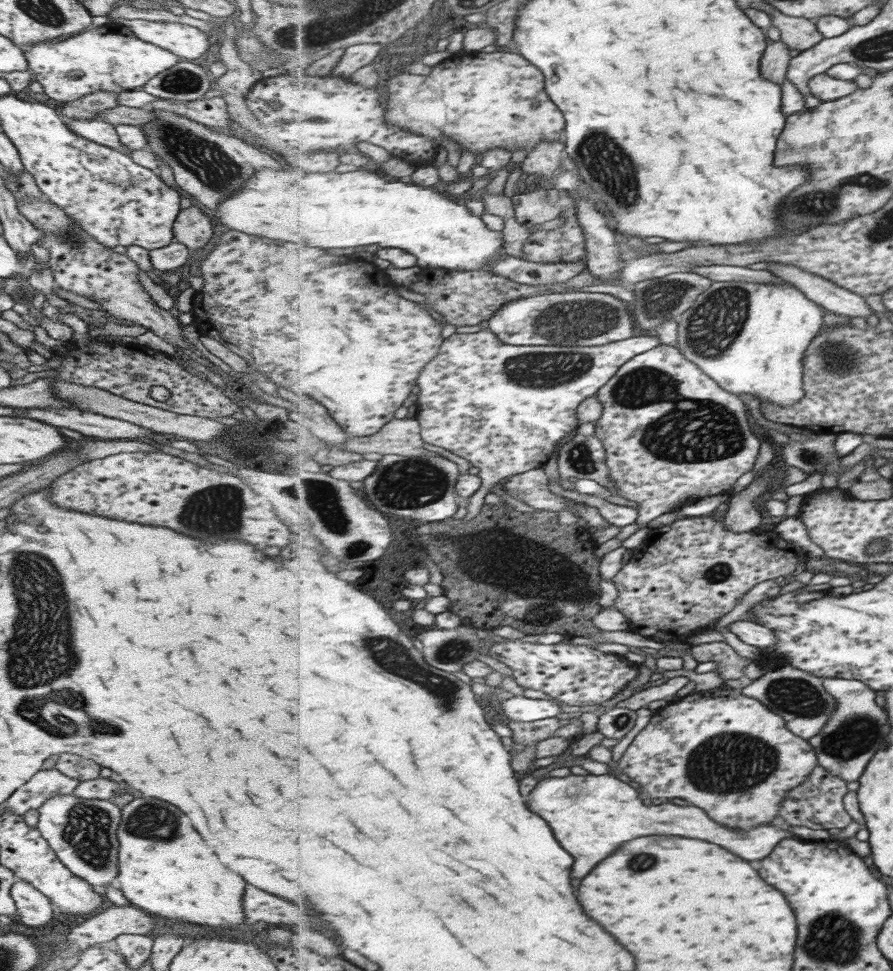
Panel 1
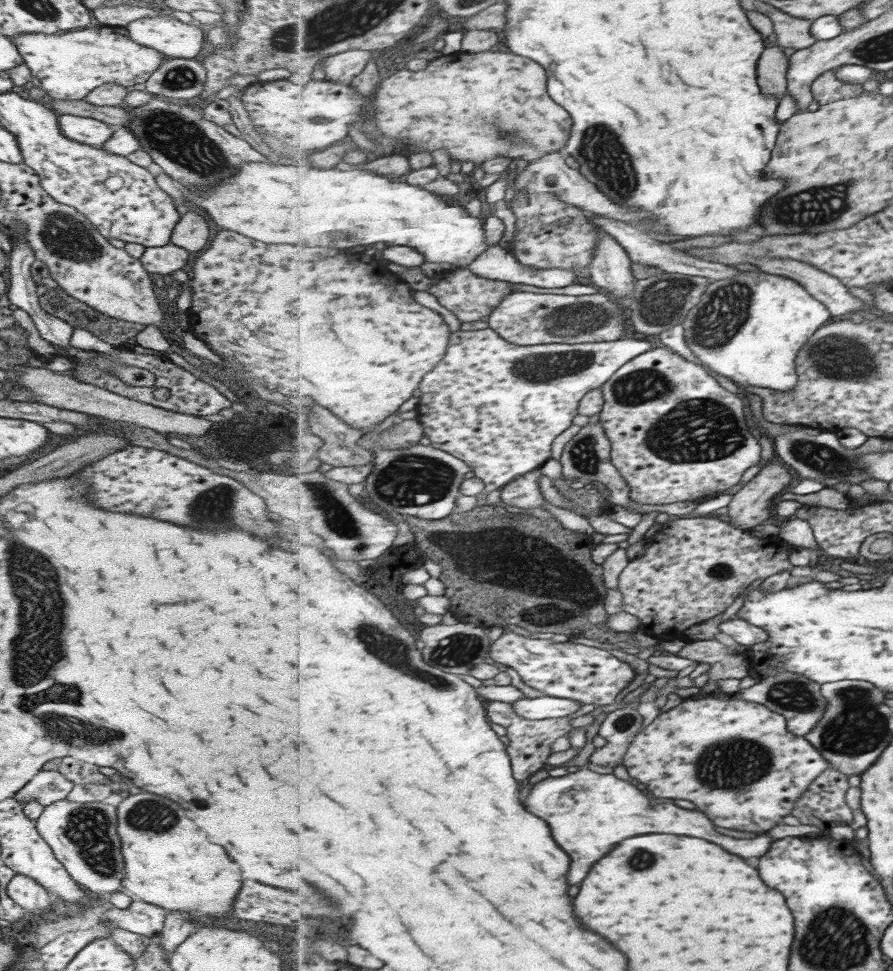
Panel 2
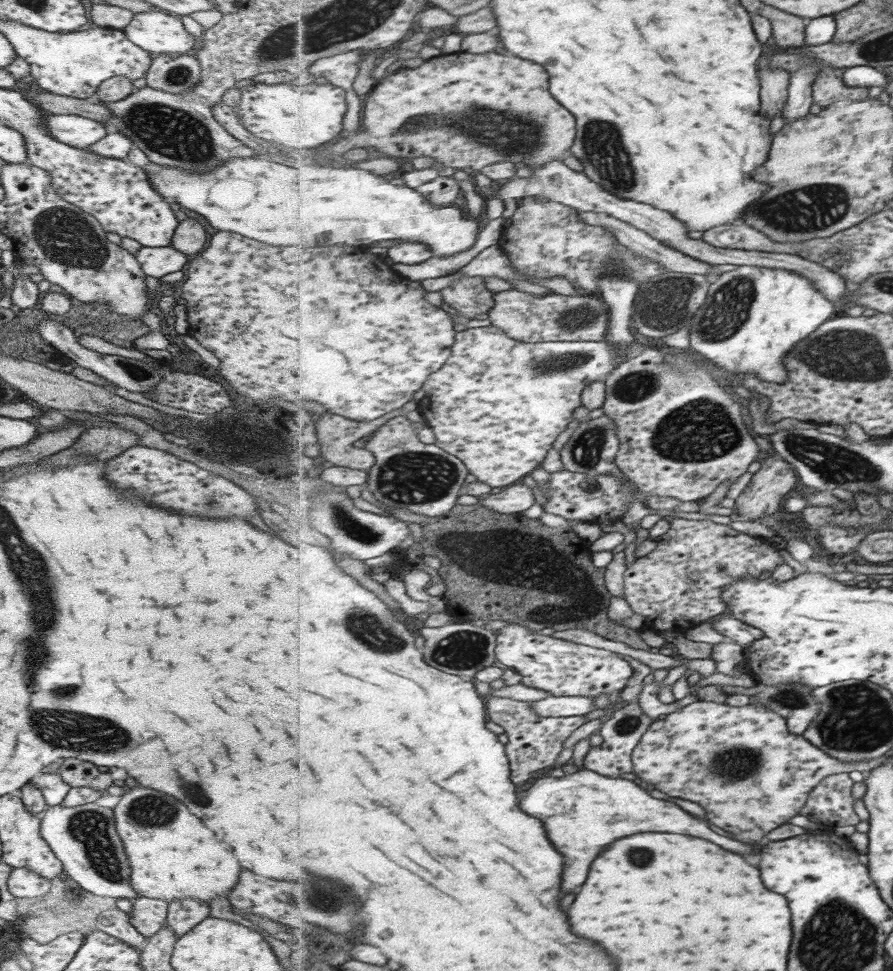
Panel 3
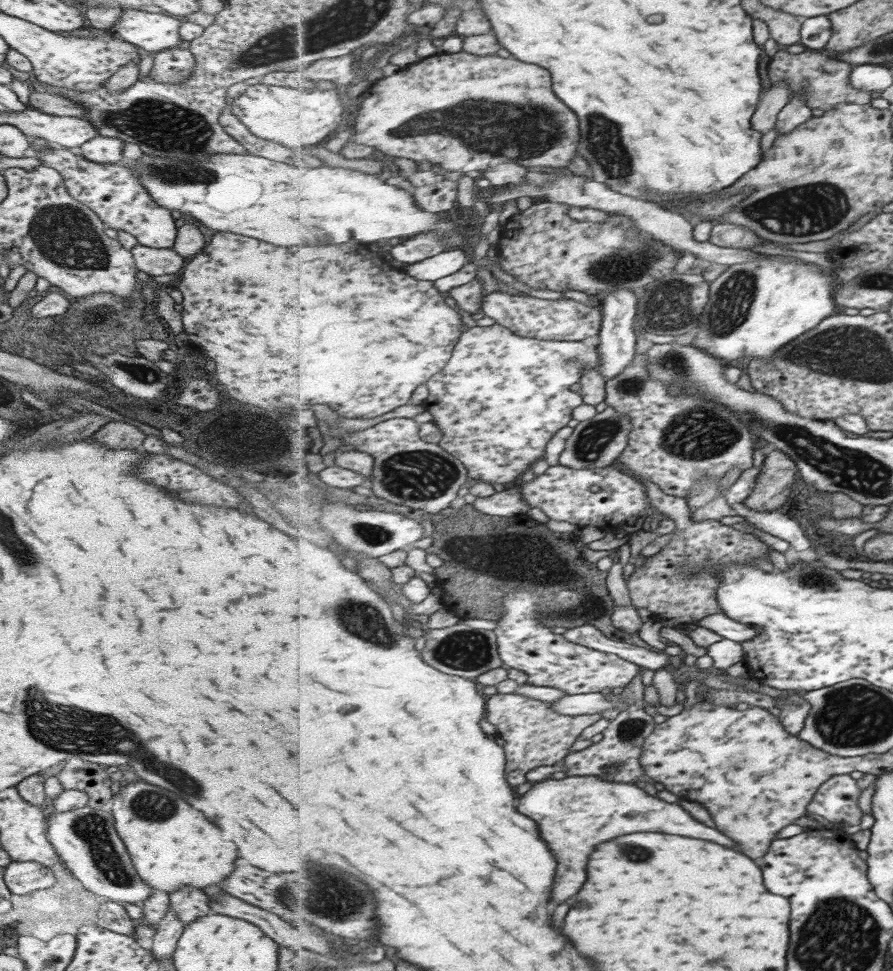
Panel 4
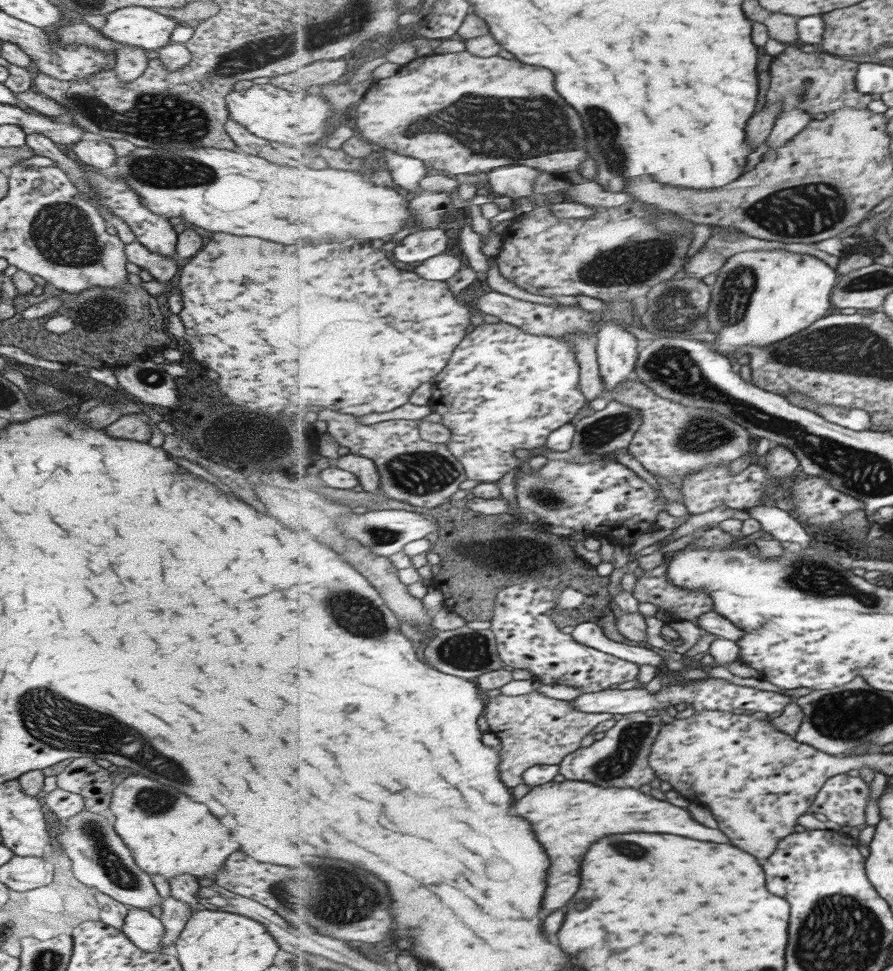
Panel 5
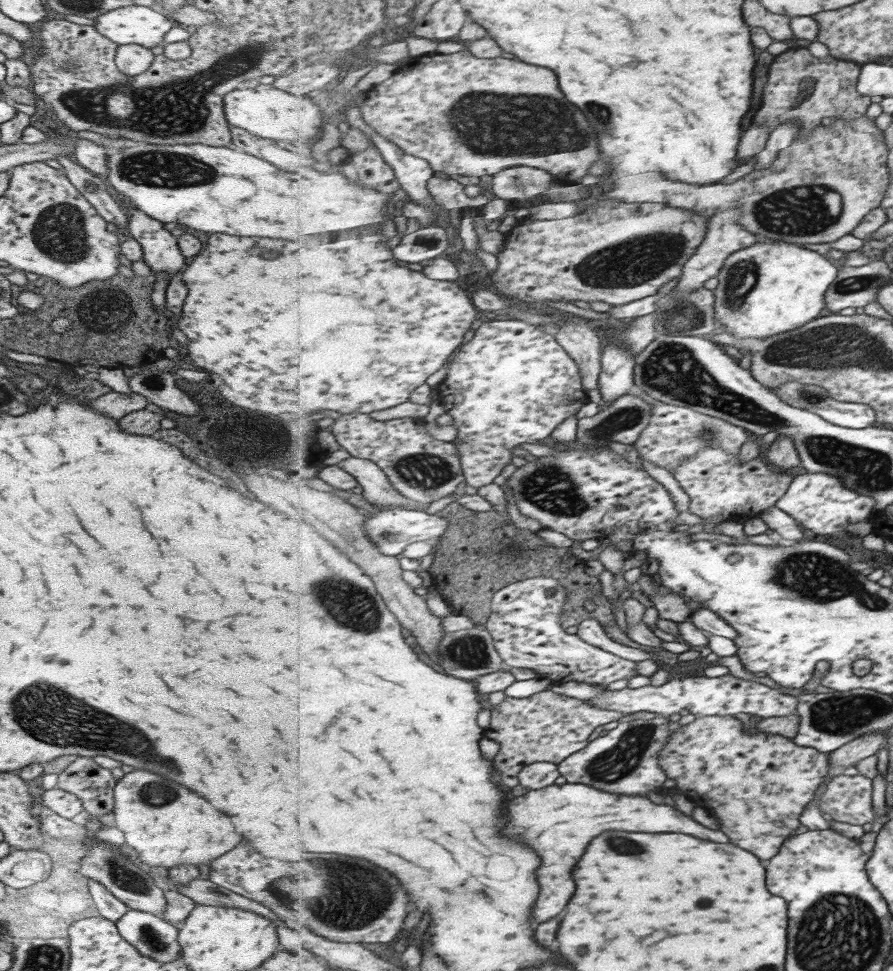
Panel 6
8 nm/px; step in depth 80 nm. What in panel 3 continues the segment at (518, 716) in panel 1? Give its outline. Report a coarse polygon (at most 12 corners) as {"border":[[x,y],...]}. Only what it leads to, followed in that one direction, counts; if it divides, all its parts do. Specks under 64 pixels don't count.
{"border":[[555,696],[532,702],[540,714],[574,717],[597,708],[595,697]]}

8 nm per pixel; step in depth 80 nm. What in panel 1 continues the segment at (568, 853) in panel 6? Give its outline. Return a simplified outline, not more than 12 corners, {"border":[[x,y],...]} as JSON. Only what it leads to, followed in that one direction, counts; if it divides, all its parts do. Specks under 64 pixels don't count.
{"border":[[609,773],[545,777],[528,797],[585,878],[639,836],[763,860],[794,835],[737,832],[697,806],[647,806]]}

